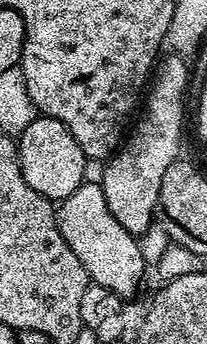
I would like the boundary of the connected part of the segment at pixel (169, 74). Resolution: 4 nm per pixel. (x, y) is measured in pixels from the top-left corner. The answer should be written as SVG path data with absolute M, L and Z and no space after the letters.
M169 53L164 59L165 56L160 60L155 78L148 88L137 128L135 123L131 134L122 142L116 154L104 164L105 172L99 176L103 197L107 197L107 209L111 209L115 221L119 221L119 225L123 225L127 233L138 237L144 236L144 231L152 223L154 226L163 173L167 173L183 148L181 126L185 123L185 90L189 87L189 67L185 64L188 62L176 53Z

